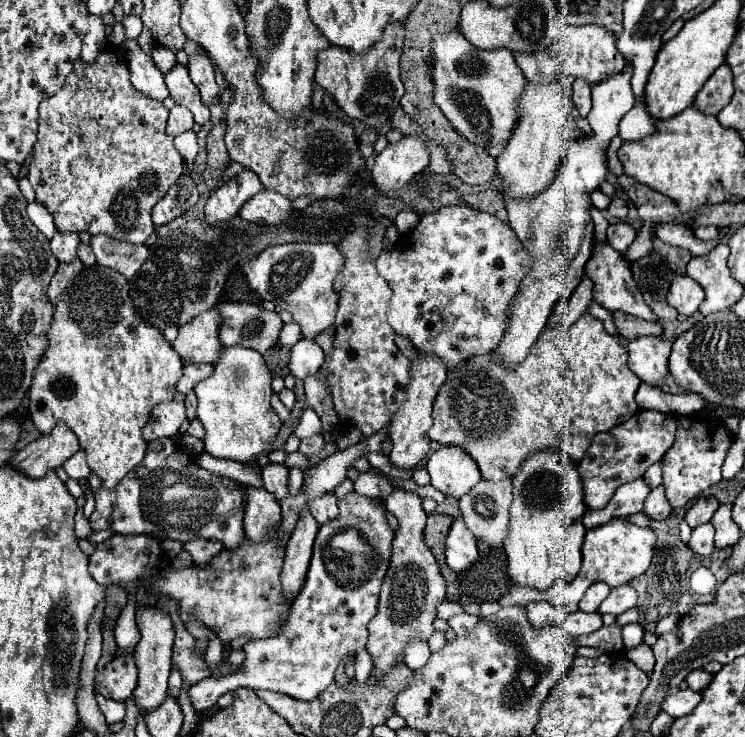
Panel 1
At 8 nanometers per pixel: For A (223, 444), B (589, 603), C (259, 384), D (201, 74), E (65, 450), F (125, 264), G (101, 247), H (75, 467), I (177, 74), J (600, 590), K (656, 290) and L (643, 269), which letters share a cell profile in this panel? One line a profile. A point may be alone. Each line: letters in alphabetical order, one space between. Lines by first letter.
A C
B J
D
E
F G
H
I
K L

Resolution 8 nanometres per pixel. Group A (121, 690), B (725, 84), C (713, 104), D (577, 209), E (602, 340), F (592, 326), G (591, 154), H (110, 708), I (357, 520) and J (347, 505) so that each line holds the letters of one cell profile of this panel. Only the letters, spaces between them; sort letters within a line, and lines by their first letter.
A
B C
D G
E F
H
I J

